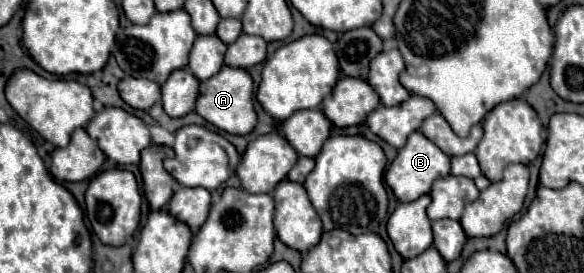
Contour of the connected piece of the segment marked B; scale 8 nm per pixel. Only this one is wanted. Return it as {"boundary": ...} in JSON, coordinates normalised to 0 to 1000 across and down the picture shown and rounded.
{"boundary":[[[711,480],[700,495],[697,524],[683,546],[676,590],[663,612],[659,626],[659,670],[673,692],[676,722],[687,736],[687,744],[697,744],[697,736],[711,736],[714,722],[721,722],[724,707],[735,707],[738,700],[738,678],[748,648],[762,648],[769,641],[772,626],[772,590],[769,590],[769,568],[762,568],[741,516],[735,516],[721,480]]]}

